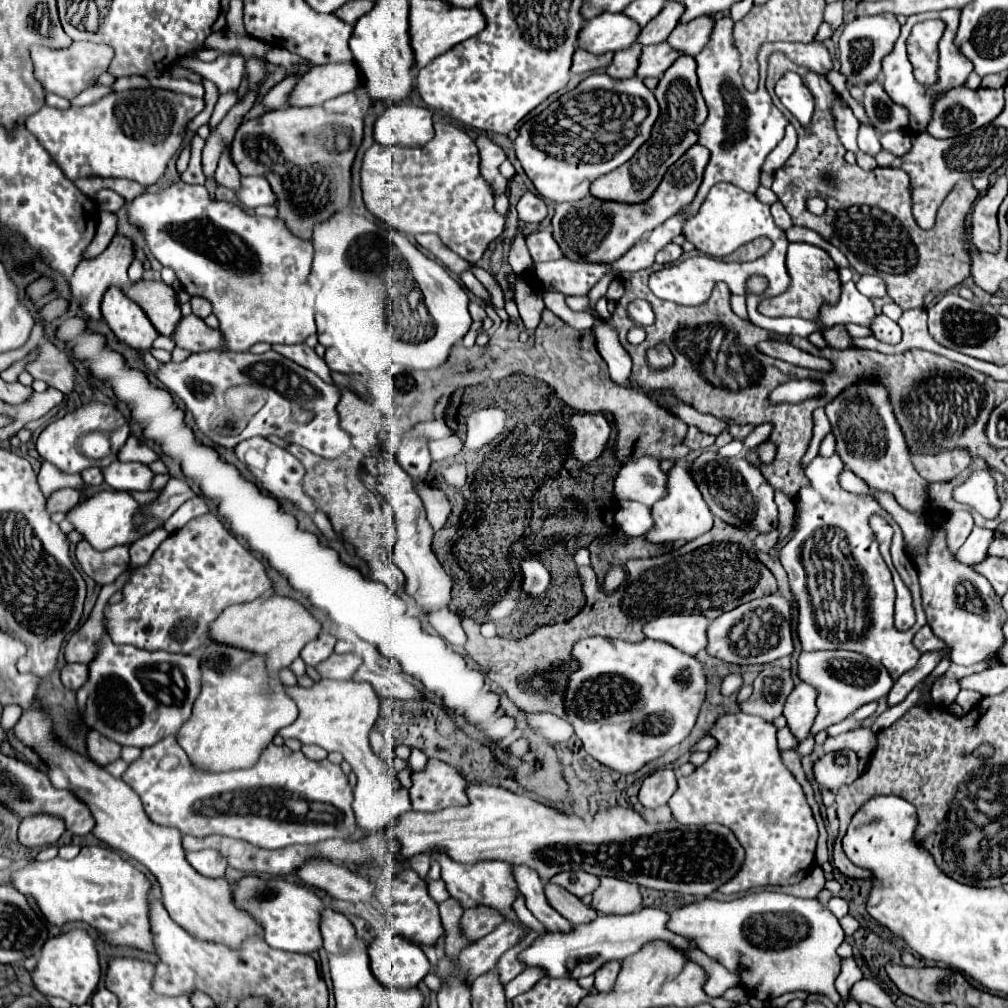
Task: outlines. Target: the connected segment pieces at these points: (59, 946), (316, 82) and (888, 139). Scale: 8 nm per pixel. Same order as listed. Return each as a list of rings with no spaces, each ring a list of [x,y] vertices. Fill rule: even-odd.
[[[79,926],[49,938],[41,950],[41,958],[31,978],[33,978],[35,988],[41,994],[61,996],[75,1006],[83,1006],[93,996],[99,984],[99,978],[101,978],[101,966],[99,966],[99,954],[95,948],[95,940],[85,928],[79,928]]]
[[[353,62],[313,66],[293,88],[289,106],[319,106],[339,94],[357,90],[361,84],[361,72]]]
[[[887,132],[881,136],[881,146],[895,156],[903,156],[911,150],[911,138],[907,132]]]

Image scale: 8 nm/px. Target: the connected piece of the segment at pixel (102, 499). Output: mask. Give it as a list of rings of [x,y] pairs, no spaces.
[[[105,490],[105,492],[97,492],[95,496],[87,498],[83,504],[75,506],[73,510],[67,512],[67,520],[75,526],[75,530],[79,530],[85,540],[97,548],[97,550],[109,550],[113,546],[121,546],[121,544],[133,544],[135,540],[143,538],[145,534],[153,532],[155,528],[163,528],[163,520],[159,518],[147,518],[145,522],[141,522],[139,526],[133,524],[133,518],[141,514],[141,506],[139,502],[127,494],[127,492],[115,492],[115,490]]]

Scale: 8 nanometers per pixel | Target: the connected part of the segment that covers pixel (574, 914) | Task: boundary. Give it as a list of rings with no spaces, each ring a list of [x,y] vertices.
[[[545,882],[543,890],[547,894],[549,906],[555,908],[561,916],[565,916],[571,924],[585,924],[585,922],[593,922],[597,918],[597,912],[591,906],[585,906],[577,896],[563,890],[561,886]]]

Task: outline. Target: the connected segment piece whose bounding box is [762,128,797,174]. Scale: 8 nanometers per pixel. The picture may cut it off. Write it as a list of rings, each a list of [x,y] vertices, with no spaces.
[[[791,128],[791,132],[785,132],[785,136],[783,136],[783,140],[777,144],[777,148],[767,156],[762,166],[762,171],[773,174],[777,169],[781,168],[791,154],[793,154],[795,142],[797,142],[797,134],[795,134],[793,128]]]

